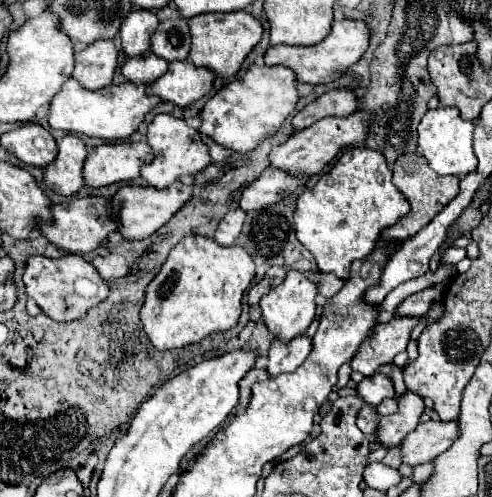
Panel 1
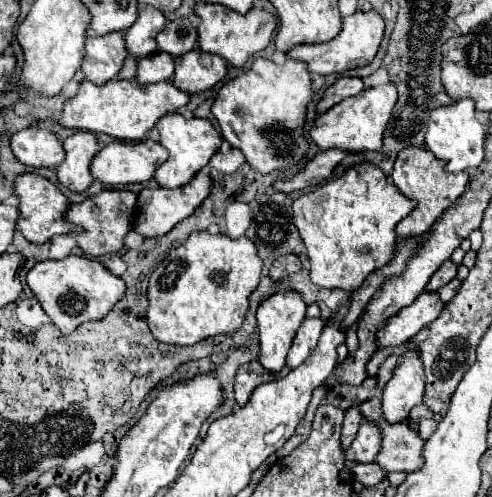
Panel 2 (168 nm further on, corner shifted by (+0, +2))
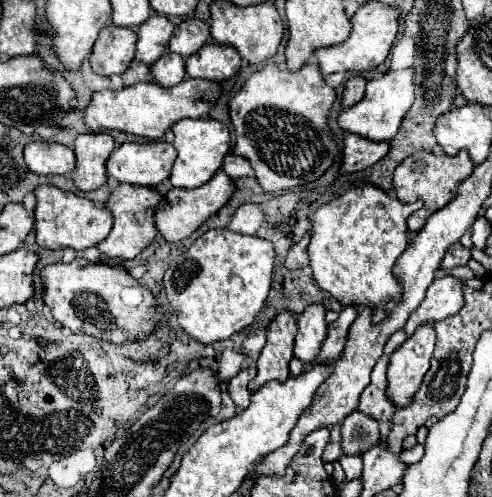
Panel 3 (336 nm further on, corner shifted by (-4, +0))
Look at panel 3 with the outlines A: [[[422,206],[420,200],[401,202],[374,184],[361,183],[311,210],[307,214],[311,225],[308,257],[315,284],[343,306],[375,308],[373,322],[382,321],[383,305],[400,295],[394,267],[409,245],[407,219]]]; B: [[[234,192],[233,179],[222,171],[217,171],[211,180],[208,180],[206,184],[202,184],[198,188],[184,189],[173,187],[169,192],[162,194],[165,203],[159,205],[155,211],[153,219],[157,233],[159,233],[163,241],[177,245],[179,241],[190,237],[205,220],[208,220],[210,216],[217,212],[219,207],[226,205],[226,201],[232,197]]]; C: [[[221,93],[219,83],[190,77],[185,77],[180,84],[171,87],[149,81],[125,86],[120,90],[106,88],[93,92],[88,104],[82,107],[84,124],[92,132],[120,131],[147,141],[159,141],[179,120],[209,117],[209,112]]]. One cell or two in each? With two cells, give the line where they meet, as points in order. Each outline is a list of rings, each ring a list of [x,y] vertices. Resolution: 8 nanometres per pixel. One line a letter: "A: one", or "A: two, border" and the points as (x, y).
A: one
B: one
C: one

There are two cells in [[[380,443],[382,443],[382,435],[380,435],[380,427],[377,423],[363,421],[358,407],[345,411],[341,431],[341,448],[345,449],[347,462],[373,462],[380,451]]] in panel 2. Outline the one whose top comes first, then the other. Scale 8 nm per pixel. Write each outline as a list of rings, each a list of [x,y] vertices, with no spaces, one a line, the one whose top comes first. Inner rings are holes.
[[[358,407],[345,411],[341,431],[341,448],[348,449],[350,447],[350,444],[356,439],[356,433],[358,433],[362,421],[363,418],[359,413]]]
[[[362,421],[356,439],[348,449],[345,449],[345,459],[347,462],[373,462],[380,451],[380,443],[382,443],[382,435],[377,423]]]

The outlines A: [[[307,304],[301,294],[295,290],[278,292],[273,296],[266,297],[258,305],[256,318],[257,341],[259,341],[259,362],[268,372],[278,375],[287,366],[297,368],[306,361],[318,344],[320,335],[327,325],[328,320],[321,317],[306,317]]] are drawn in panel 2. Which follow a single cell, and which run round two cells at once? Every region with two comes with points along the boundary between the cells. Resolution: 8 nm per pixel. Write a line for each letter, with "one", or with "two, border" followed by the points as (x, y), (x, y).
A: two, border (305, 316), (292, 338), (285, 357), (286, 363)

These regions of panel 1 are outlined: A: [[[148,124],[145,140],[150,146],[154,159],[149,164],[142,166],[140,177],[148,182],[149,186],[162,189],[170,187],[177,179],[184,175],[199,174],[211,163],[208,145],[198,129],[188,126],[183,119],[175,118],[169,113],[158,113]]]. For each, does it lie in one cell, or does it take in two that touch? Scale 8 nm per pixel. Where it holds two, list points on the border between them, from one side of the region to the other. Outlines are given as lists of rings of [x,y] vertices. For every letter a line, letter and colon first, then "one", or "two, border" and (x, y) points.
A: one

